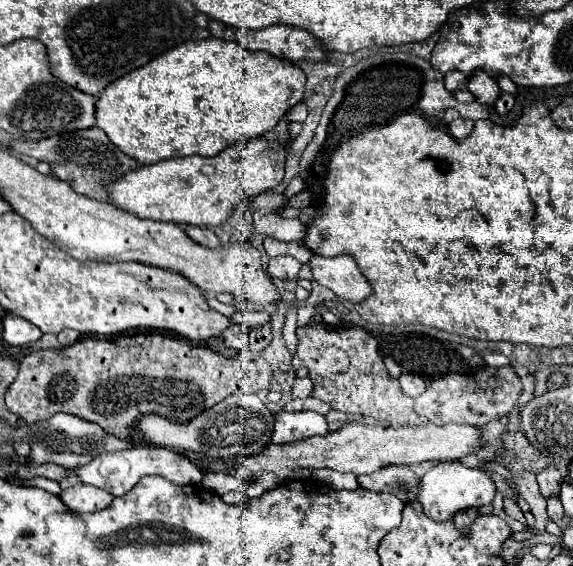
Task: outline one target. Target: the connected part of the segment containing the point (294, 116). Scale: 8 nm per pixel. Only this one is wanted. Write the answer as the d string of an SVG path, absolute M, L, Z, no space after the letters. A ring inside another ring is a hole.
M299 103L286 114L286 119L290 122L303 123L308 115L308 109L305 103Z

